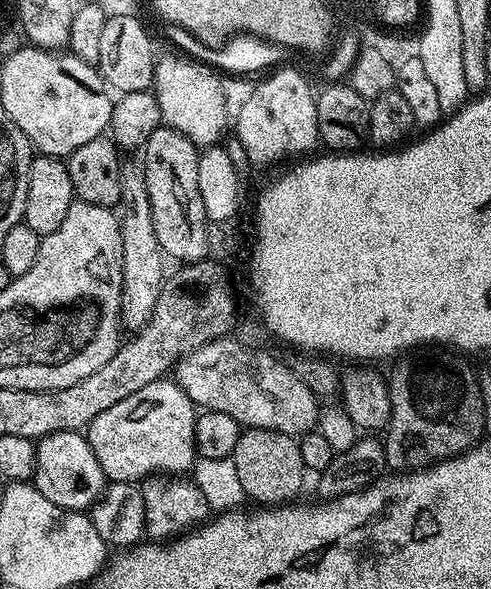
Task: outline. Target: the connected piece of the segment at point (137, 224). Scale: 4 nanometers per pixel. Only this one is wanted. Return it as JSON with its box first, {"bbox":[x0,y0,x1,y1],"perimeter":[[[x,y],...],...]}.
{"bbox":[121,162,167,332],"perimeter":[[[122,162],[121,201],[121,240],[123,241],[123,285],[121,286],[121,326],[126,332],[141,331],[155,313],[155,303],[165,286],[167,256],[161,250],[159,237],[155,233],[155,221],[151,217],[151,201],[147,191],[145,169],[140,162]]]}

